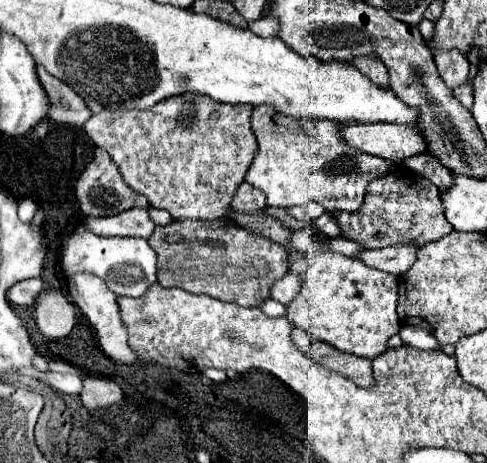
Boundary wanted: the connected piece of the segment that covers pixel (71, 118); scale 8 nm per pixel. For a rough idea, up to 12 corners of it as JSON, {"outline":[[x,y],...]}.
{"outline":[[39,67],[53,121],[81,127],[91,117],[83,99]]}

